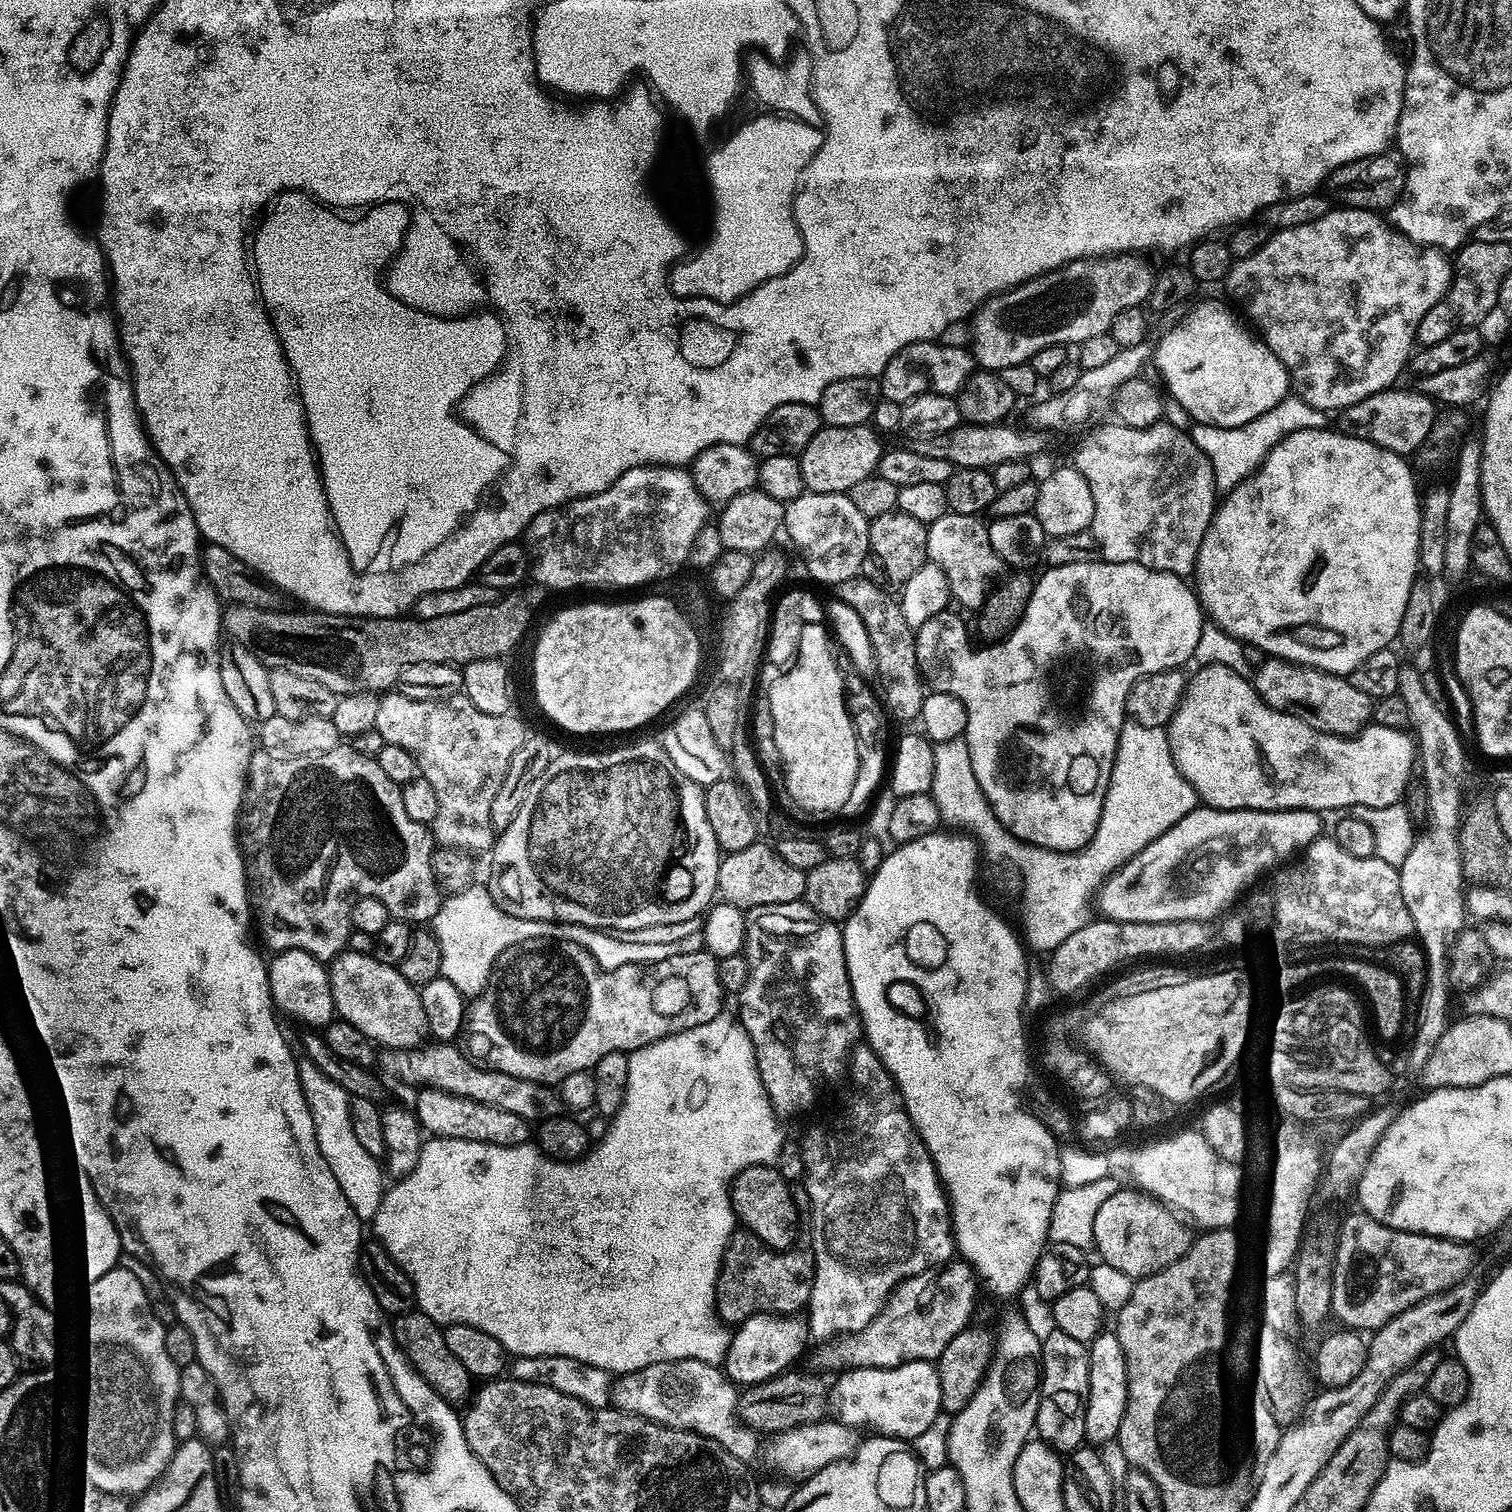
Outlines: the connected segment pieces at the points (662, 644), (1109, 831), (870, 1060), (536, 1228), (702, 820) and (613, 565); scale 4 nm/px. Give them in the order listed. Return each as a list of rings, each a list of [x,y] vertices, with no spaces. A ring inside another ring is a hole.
[[[644,600],[644,604],[628,604],[624,608],[618,602],[612,604],[576,604],[573,608],[564,608],[544,629],[536,640],[536,653],[532,656],[532,680],[536,690],[536,700],[540,708],[560,728],[573,732],[576,736],[588,736],[591,732],[628,732],[631,728],[640,728],[652,719],[659,717],[666,710],[668,700],[692,680],[692,668],[696,668],[696,640],[688,632],[688,624],[664,604],[664,600]]]
[[[1136,720],[1125,722],[1118,734],[1116,757],[1100,821],[1092,841],[1078,852],[1052,852],[1049,848],[1028,844],[1024,840],[1019,840],[1014,834],[1010,834],[1006,826],[1002,826],[982,786],[978,786],[978,778],[974,778],[974,766],[970,762],[967,739],[946,740],[935,745],[934,782],[930,795],[938,806],[941,821],[952,827],[949,829],[959,830],[974,838],[983,863],[985,860],[986,863],[993,864],[1004,875],[1005,882],[1014,891],[1020,892],[1019,935],[1029,949],[1032,947],[1045,948],[1045,950],[1057,948],[1059,944],[1066,942],[1066,938],[1070,938],[1070,934],[1074,934],[1074,930],[1082,930],[1082,926],[1089,923],[1088,899],[1091,898],[1095,888],[1097,891],[1107,877],[1119,873],[1120,867],[1128,860],[1133,860],[1143,848],[1150,846],[1150,842],[1154,842],[1160,836],[1167,836],[1170,826],[1186,818],[1186,814],[1190,814],[1198,806],[1196,791],[1182,778],[1182,774],[1174,766],[1167,731],[1163,728],[1142,726]]]
[[[860,1042],[851,1049],[847,1057],[848,1064],[848,1089],[840,1100],[840,1109],[829,1114],[825,1120],[812,1124],[804,1132],[802,1139],[802,1151],[804,1154],[804,1188],[808,1191],[808,1208],[812,1212],[812,1245],[810,1251],[812,1260],[816,1264],[814,1270],[814,1282],[810,1290],[810,1298],[806,1305],[806,1319],[808,1330],[817,1341],[825,1341],[827,1338],[835,1337],[837,1334],[857,1332],[863,1328],[881,1308],[888,1299],[889,1292],[901,1284],[903,1280],[909,1280],[911,1276],[922,1274],[928,1268],[943,1266],[953,1259],[954,1241],[950,1225],[950,1212],[946,1201],[946,1194],[942,1189],[939,1177],[932,1165],[932,1159],[928,1156],[921,1145],[912,1123],[908,1121],[908,1111],[904,1109],[904,1099],[892,1081],[892,1075],[886,1070],[886,1066],[876,1056],[875,1052],[868,1047],[867,1043]]]
[[[721,1014],[710,1018],[710,1022],[702,1022],[702,1026],[694,1026],[690,1030],[682,1030],[678,1034],[670,1034],[666,1038],[654,1041],[653,1044],[642,1046],[638,1050],[628,1053],[630,1062],[630,1074],[628,1075],[628,1085],[626,1086],[626,1098],[622,1106],[611,1117],[608,1129],[604,1132],[604,1137],[600,1140],[600,1145],[593,1147],[591,1151],[580,1157],[579,1160],[571,1162],[557,1162],[545,1156],[539,1147],[531,1143],[519,1144],[518,1146],[498,1146],[497,1144],[483,1144],[477,1140],[463,1140],[462,1138],[446,1138],[438,1136],[425,1139],[422,1150],[418,1154],[418,1162],[414,1170],[408,1176],[399,1177],[396,1184],[387,1189],[378,1206],[376,1216],[370,1222],[370,1228],[376,1231],[375,1239],[383,1244],[395,1260],[397,1260],[407,1272],[414,1285],[415,1307],[421,1312],[425,1312],[434,1323],[441,1326],[450,1324],[465,1324],[474,1326],[498,1338],[503,1346],[513,1356],[565,1356],[566,1358],[578,1358],[578,1362],[586,1362],[590,1366],[602,1369],[609,1374],[623,1374],[625,1372],[637,1372],[651,1364],[658,1362],[670,1362],[671,1360],[697,1360],[707,1364],[723,1365],[724,1355],[728,1353],[728,1347],[732,1341],[732,1332],[729,1325],[721,1320],[716,1310],[716,1279],[720,1277],[720,1264],[724,1260],[724,1252],[728,1249],[728,1244],[732,1241],[732,1233],[737,1231],[738,1221],[735,1212],[732,1211],[732,1198],[730,1195],[730,1185],[732,1179],[742,1170],[746,1170],[755,1164],[775,1165],[776,1155],[780,1153],[786,1136],[780,1133],[781,1121],[778,1119],[775,1110],[772,1109],[772,1103],[768,1097],[768,1091],[762,1086],[762,1078],[758,1074],[756,1065],[756,1048],[752,1045],[750,1034],[746,1034],[744,1025],[740,1023],[735,1015],[727,1016]]]
[[[652,740],[628,744],[625,748],[612,748],[609,752],[563,752],[553,756],[545,770],[552,780],[548,780],[548,788],[544,788],[544,808],[540,808],[540,800],[529,795],[514,814],[524,816],[524,820],[532,820],[532,824],[524,824],[524,828],[520,828],[520,836],[532,836],[532,840],[520,844],[520,848],[516,848],[516,864],[509,864],[500,872],[500,888],[513,904],[511,907],[528,919],[577,924],[585,930],[607,930],[612,934],[632,934],[630,932],[635,928],[660,928],[663,924],[703,917],[717,895],[716,875],[722,859],[714,830],[710,830],[710,822],[706,822],[704,788],[696,785],[682,769],[676,768],[667,750]]]
[[[649,466],[647,468],[635,468],[626,470],[622,478],[618,478],[606,490],[602,490],[593,496],[583,496],[577,500],[571,500],[568,504],[563,504],[560,508],[551,508],[542,514],[538,514],[526,529],[526,551],[530,561],[530,576],[537,585],[548,588],[624,588],[620,590],[631,590],[640,587],[641,584],[650,584],[667,577],[671,568],[676,568],[681,563],[687,561],[690,554],[690,546],[694,542],[694,534],[704,527],[709,519],[709,505],[705,504],[700,492],[696,488],[696,483],[692,480],[691,471],[680,466]]]

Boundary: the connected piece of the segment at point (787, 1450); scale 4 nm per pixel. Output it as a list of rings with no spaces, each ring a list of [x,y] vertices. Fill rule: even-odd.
[[[821,1418],[811,1424],[803,1424],[790,1428],[785,1432],[774,1432],[763,1441],[762,1456],[769,1473],[789,1482],[803,1482],[818,1470],[830,1466],[834,1462],[844,1460],[858,1447],[858,1436],[848,1425],[835,1418]]]

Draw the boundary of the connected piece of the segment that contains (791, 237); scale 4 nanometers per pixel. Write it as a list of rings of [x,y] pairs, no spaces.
[[[775,114],[770,120],[756,122],[744,128],[716,158],[712,160],[712,178],[718,194],[718,238],[716,246],[708,246],[700,260],[680,268],[674,276],[674,288],[680,294],[710,294],[731,302],[744,296],[744,290],[752,284],[762,285],[774,277],[784,276],[804,254],[804,234],[799,223],[790,217],[788,202],[794,184],[794,174],[812,156],[812,152],[824,144],[824,134],[806,128],[806,120],[782,118]]]

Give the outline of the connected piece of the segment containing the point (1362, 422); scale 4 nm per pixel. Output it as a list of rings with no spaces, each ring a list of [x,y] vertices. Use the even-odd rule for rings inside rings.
[[[1400,387],[1384,388],[1378,394],[1370,394],[1362,398],[1362,402],[1354,402],[1354,406],[1343,409],[1339,413],[1339,427],[1350,436],[1374,442],[1399,456],[1411,457],[1420,449],[1422,442],[1426,442],[1436,421],[1438,408],[1431,396]]]

